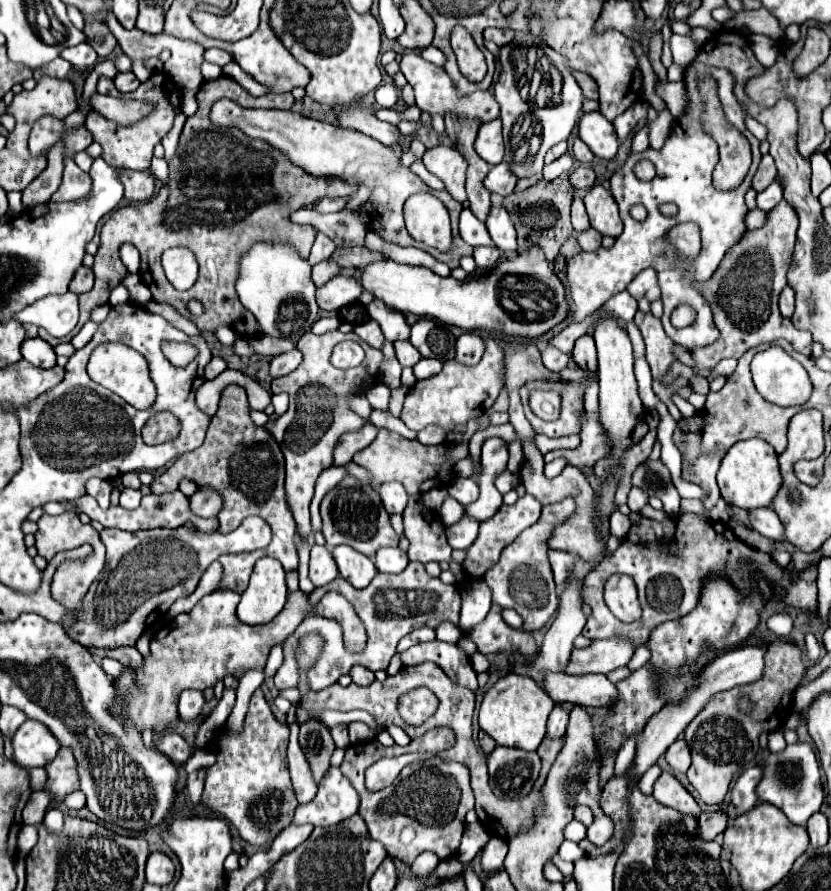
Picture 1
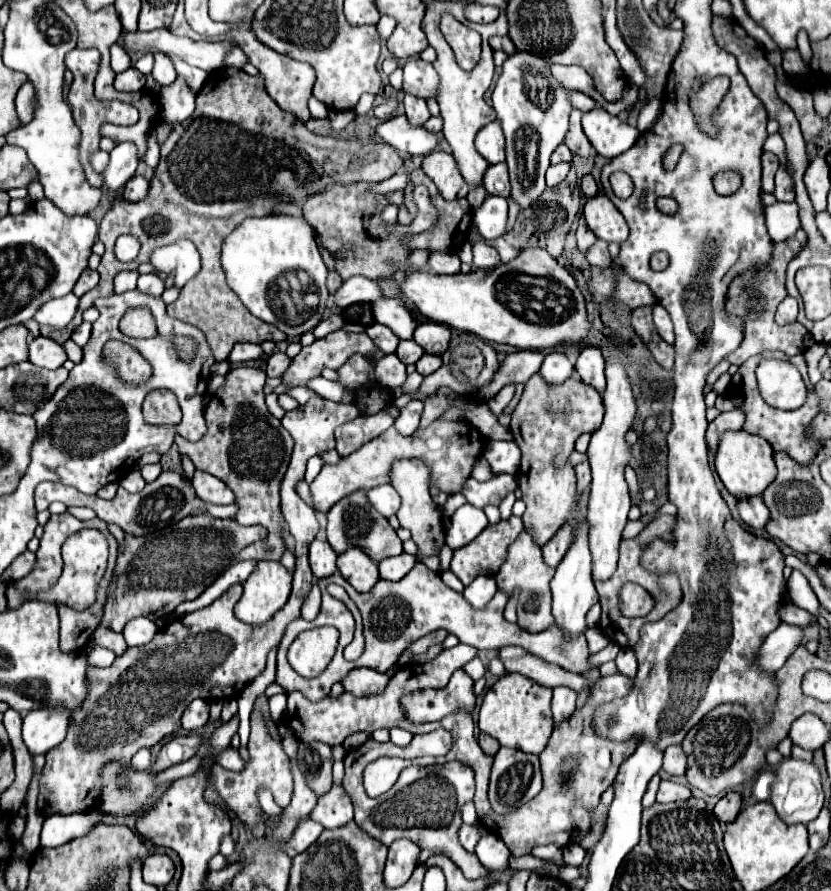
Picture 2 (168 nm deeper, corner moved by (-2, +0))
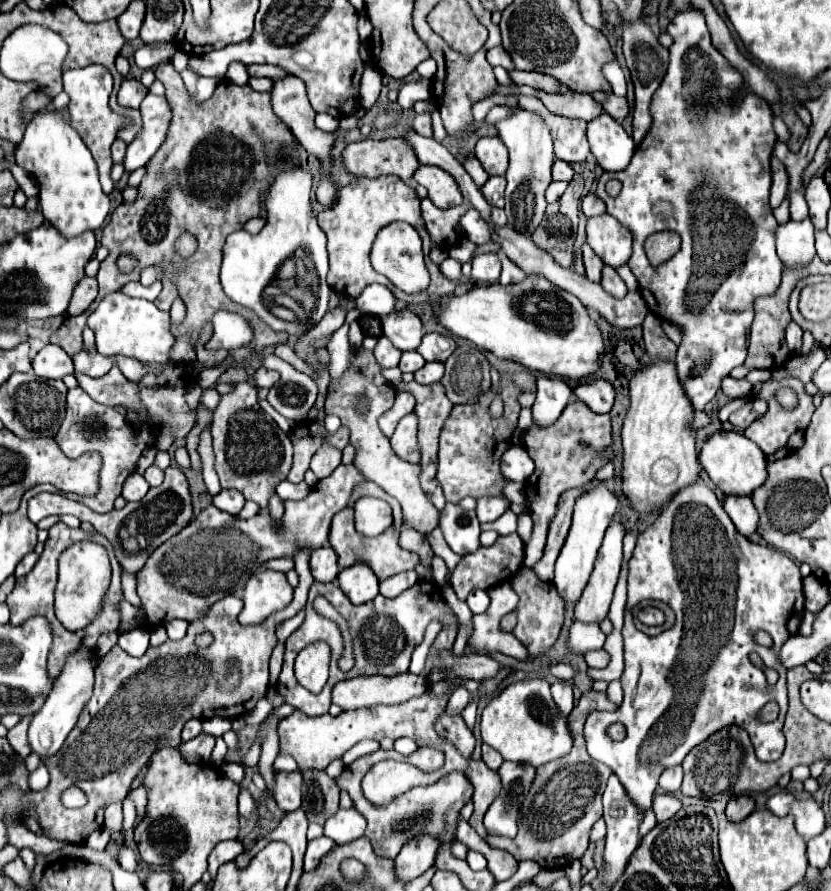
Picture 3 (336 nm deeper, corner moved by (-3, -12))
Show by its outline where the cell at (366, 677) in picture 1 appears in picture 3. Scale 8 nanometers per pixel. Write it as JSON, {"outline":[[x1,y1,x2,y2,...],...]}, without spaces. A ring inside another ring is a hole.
{"outline":[[415,674,399,676,359,676,343,680,333,688,333,704,341,710,373,708,379,704,401,704,427,690,427,680]]}

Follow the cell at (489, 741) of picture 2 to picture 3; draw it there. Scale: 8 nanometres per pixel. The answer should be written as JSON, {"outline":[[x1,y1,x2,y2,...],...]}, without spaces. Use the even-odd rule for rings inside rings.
{"outline":[[483,744,483,762,485,762,491,770,499,770,503,758,501,758,501,754,499,754,497,750,493,750,491,746]]}

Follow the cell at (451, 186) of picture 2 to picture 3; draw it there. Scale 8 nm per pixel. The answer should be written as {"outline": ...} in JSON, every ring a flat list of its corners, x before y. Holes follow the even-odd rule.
{"outline":[[419,166,413,178,427,188,429,198,439,206,439,208,451,208,463,202,463,194,459,192,459,186,447,172,441,168,431,168,431,166]]}

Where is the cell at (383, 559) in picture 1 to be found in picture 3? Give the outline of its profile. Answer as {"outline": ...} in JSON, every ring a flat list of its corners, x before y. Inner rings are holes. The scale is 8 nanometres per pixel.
{"outline":[[411,570,411,572,399,572,399,574,395,574,395,576,391,576,391,578,387,578,387,580,381,582,381,594,385,598,395,598,401,592,405,592,407,588,411,588,417,580,419,578,417,578,415,570]]}

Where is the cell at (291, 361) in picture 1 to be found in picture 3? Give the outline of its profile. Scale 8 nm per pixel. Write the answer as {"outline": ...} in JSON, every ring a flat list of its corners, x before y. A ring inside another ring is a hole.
{"outline":[[259,368,253,376,253,382,257,388,271,388,277,380,279,380,279,374,273,370,265,370,265,368]]}

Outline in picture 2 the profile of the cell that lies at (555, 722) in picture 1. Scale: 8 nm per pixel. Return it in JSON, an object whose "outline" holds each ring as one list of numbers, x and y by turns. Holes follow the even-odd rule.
{"outline":[[568,686,554,688,554,698,552,698,554,722,566,720,574,710,576,710,576,692]]}

